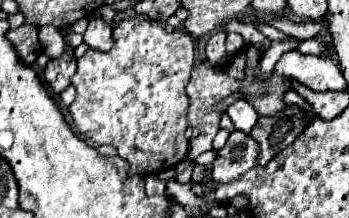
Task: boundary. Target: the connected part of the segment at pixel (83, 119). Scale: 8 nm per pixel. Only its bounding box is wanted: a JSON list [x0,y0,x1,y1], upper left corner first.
[70,16,194,176]

